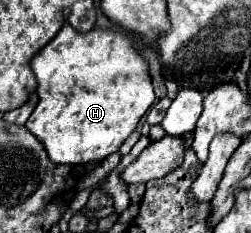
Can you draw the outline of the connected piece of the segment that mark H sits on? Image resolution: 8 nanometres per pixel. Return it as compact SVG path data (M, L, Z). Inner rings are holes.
M64 24L54 40L32 58L32 70L38 80L38 104L26 122L26 128L40 138L48 158L56 164L100 162L120 150L124 140L136 130L140 118L154 104L154 90L148 74L148 62L134 48L132 38L122 30L92 28L88 34L76 32Z

